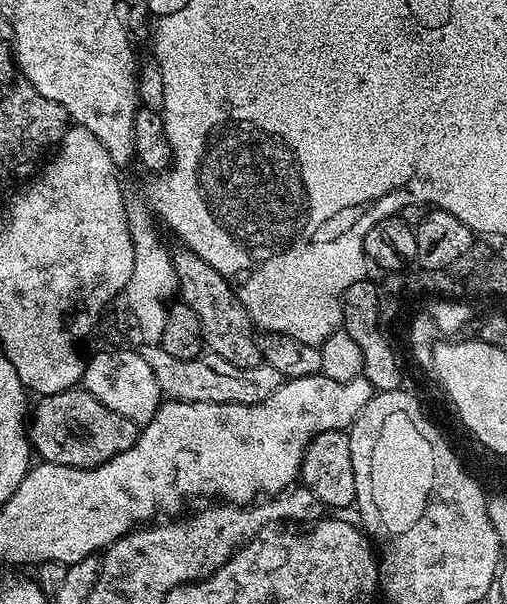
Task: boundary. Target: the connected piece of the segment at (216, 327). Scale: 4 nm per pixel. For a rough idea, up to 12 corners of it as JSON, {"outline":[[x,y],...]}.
{"outline":[[195,251],[171,256],[179,301],[204,348],[262,364],[253,318],[236,289]]}

